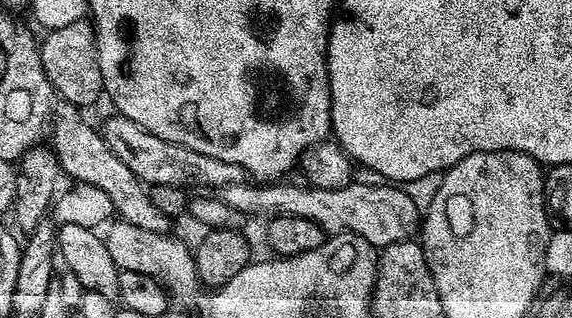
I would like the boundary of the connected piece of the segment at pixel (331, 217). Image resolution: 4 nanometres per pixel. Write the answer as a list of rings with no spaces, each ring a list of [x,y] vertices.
[[[246,182],[243,184],[228,184],[222,188],[216,189],[215,196],[231,206],[232,209],[242,213],[246,218],[252,216],[265,215],[265,218],[274,216],[298,216],[307,218],[311,222],[321,225],[321,229],[327,234],[340,234],[342,232],[352,232],[355,236],[361,236],[368,244],[380,250],[387,247],[388,244],[394,244],[400,240],[410,239],[418,231],[419,225],[423,219],[422,209],[417,207],[416,200],[404,187],[394,186],[389,182],[377,182],[381,184],[357,184],[351,182],[342,188],[315,188],[304,186],[305,188],[296,188],[289,182]]]

